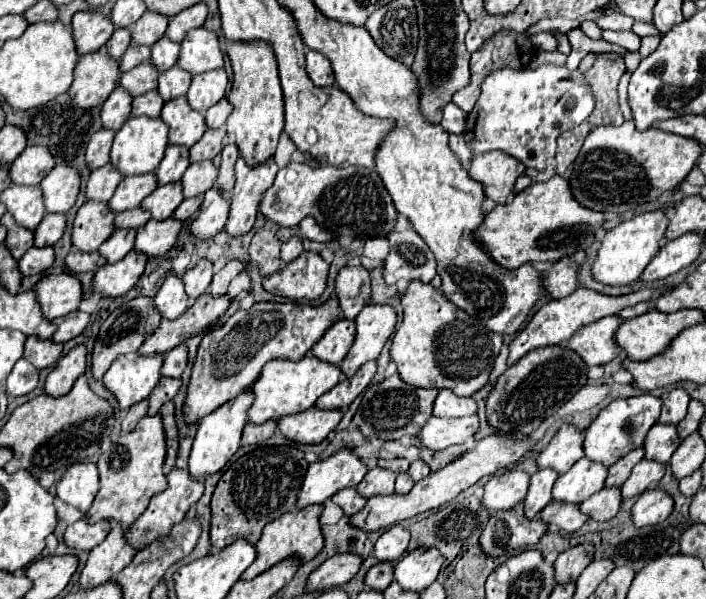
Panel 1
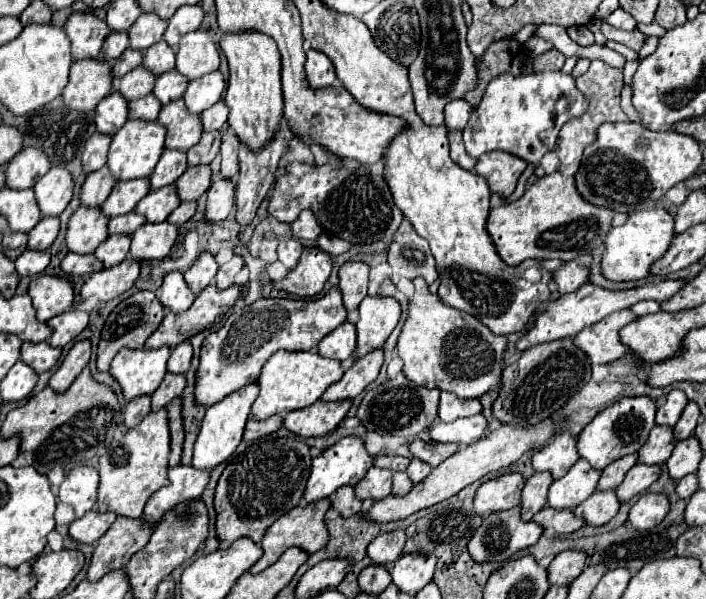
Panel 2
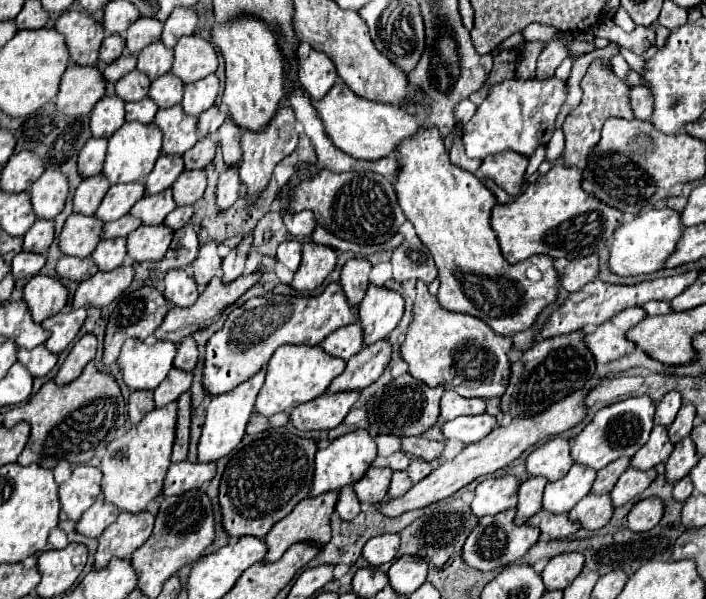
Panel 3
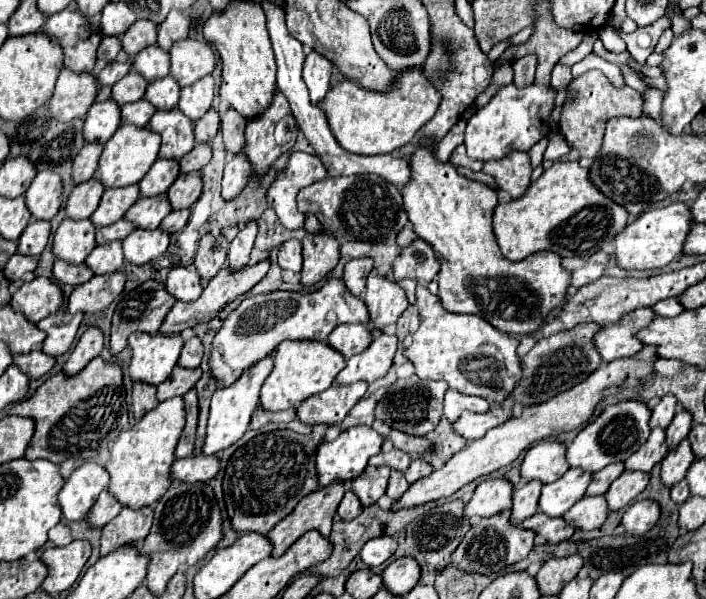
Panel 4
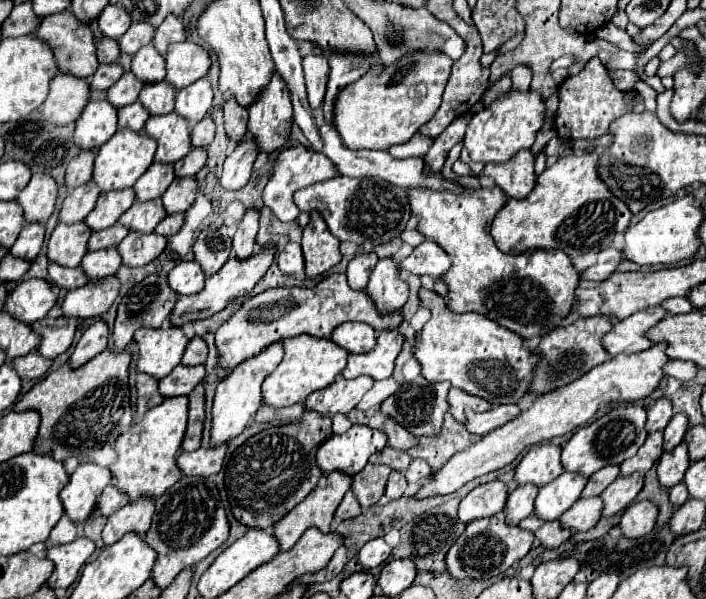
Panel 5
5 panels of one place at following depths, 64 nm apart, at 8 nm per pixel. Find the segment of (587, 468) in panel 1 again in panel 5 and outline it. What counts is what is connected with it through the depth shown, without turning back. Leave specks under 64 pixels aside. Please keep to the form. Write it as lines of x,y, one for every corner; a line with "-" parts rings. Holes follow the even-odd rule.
562,472
556,480
540,488
534,502
534,514
546,522
558,520
580,498
586,482
588,478
578,472

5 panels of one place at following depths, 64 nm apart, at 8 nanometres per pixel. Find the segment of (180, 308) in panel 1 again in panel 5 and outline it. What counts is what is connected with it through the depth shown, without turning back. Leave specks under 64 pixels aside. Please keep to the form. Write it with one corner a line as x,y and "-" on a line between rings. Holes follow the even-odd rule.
182,260
168,274
170,288
182,296
200,292
204,288
204,280
206,274
196,260

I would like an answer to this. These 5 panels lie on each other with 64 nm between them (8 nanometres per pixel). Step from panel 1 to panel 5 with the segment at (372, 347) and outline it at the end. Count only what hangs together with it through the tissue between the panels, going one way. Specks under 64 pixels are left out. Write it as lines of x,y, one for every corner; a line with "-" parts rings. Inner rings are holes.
382,258
372,270
366,292
382,312
402,310
408,300
408,284
400,278
400,262
396,258

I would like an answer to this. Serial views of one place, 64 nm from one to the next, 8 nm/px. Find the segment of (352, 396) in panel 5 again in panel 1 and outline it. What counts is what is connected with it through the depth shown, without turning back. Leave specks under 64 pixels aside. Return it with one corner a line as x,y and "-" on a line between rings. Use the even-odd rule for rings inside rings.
318,406
308,408
296,416
284,416
278,420
278,430
294,442
318,444
322,442
342,420
344,410
322,410

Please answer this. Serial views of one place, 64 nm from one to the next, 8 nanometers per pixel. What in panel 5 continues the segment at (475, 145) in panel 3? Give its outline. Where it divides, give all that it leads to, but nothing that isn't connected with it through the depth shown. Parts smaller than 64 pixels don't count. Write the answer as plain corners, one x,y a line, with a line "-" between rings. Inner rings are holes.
510,90
508,94
494,100
488,108
472,116
464,136
464,146
474,162
502,164
508,162
518,150
532,148
534,136
540,130
542,120
544,120
544,100
536,96
536,92

